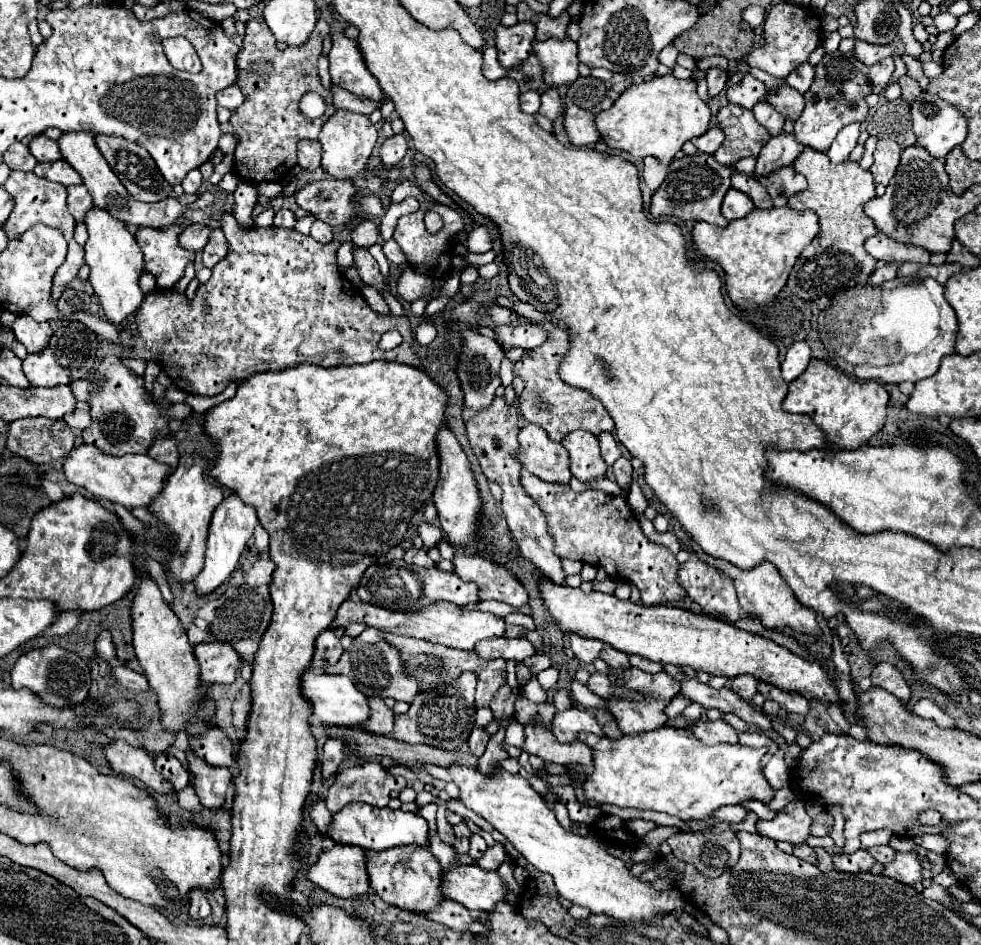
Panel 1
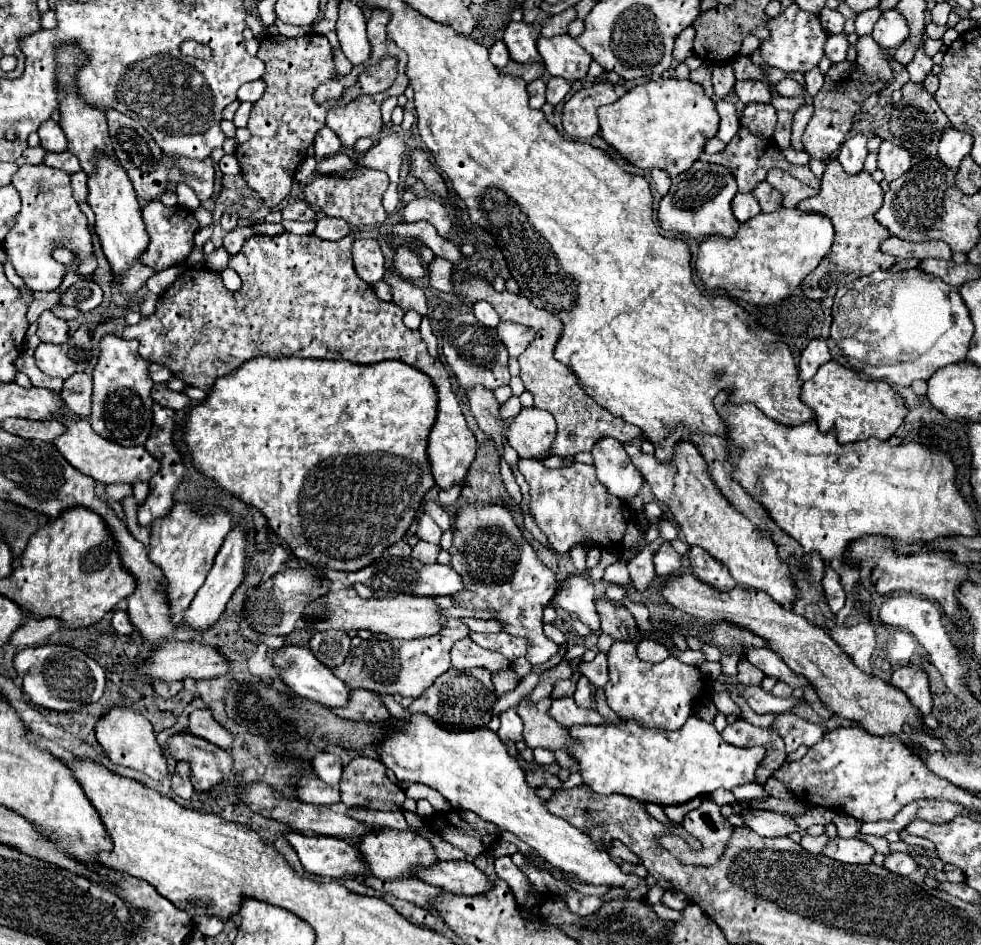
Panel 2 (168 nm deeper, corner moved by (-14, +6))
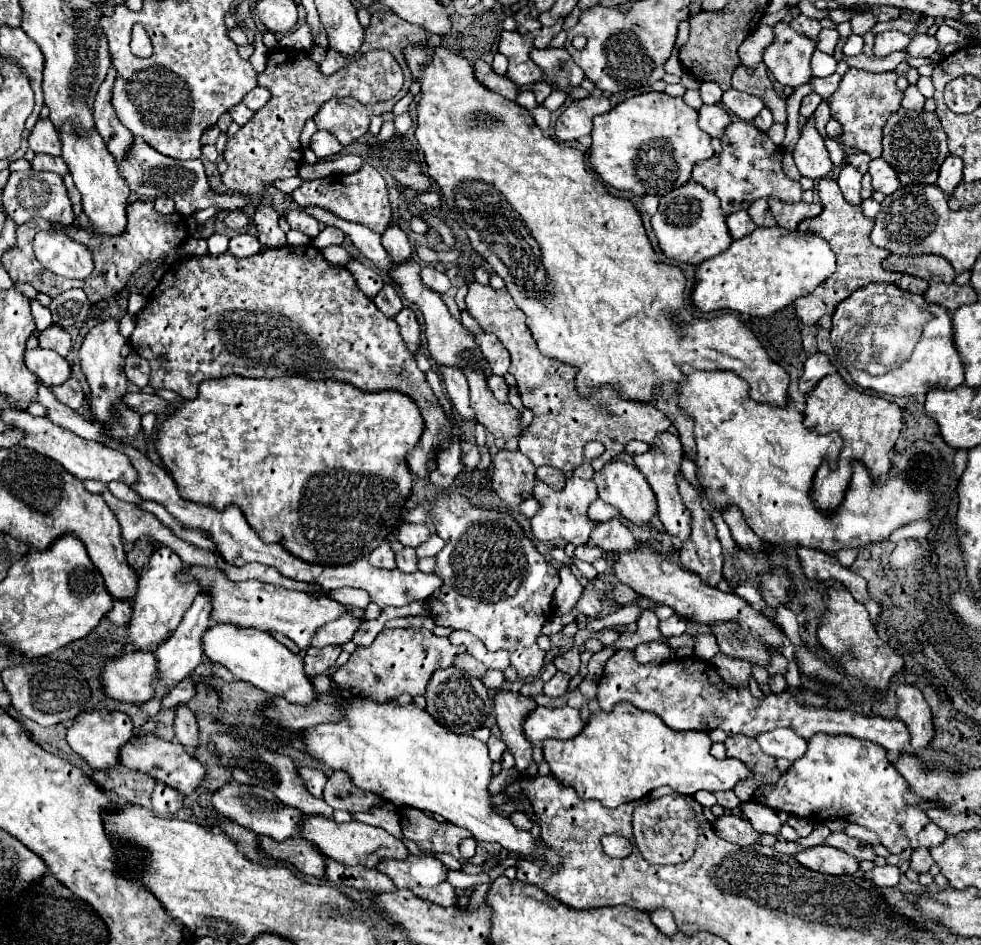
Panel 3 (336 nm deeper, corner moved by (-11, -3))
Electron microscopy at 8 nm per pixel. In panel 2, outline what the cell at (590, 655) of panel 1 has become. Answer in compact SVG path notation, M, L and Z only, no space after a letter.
M571 576L561 582L561 590L555 596L555 604L567 612L573 612L595 634L601 632L601 620L593 602L593 584L583 576Z

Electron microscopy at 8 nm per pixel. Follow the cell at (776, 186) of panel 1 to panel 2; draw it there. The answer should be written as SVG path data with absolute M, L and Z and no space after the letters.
M739 128L739 132L735 134L735 138L725 146L725 150L713 154L713 156L705 156L703 160L707 162L717 162L717 164L723 164L723 166L729 166L737 184L739 184L739 192L751 192L755 188L757 182L765 180L765 174L771 170L771 168L783 168L783 170L789 170L795 178L799 178L803 184L819 190L819 178L815 178L815 174L809 170L809 166L793 166L789 164L779 152L773 152L773 154L767 154L767 150L779 150L779 146L775 146L773 140L765 140L761 136L755 136L751 134L749 130L745 128Z

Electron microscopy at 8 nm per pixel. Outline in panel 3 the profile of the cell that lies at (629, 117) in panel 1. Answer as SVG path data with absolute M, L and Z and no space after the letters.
M642 93L630 97L616 105L612 111L594 119L594 129L590 133L590 165L600 175L600 179L620 191L632 191L636 195L666 195L682 187L692 173L692 167L700 159L708 159L714 155L710 145L710 137L698 127L698 111L688 107L682 97L670 97L666 93Z

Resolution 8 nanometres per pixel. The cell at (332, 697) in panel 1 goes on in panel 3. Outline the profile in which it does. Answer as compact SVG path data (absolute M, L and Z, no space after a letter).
M214 623L202 635L204 655L228 669L236 679L248 681L254 687L266 691L268 695L280 695L290 703L312 703L316 701L316 691L310 679L304 675L304 661L278 643L270 633L254 627L238 627L232 623Z

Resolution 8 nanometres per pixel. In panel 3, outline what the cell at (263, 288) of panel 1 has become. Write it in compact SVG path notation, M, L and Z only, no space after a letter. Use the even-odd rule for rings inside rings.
M282 247L282 249L262 249L260 253L252 255L252 257L244 257L244 259L238 259L238 257L232 257L232 253L222 253L222 255L202 255L202 257L186 257L186 259L180 259L178 263L170 265L168 271L164 273L164 277L160 279L158 287L152 291L146 307L136 315L136 329L130 337L130 343L134 347L134 351L148 359L150 361L150 367L152 367L152 373L150 373L150 381L148 385L154 387L154 389L170 389L174 393L178 393L180 397L184 399L196 399L198 395L198 385L206 379L220 379L220 377L226 377L226 375L240 375L240 377L282 377L282 375L300 375L300 377L308 377L308 379L332 379L332 381L348 381L350 385L358 387L358 389L364 389L364 391L370 391L370 393L378 393L378 391L400 391L404 395L408 395L420 409L422 413L422 419L424 419L424 433L420 437L420 443L408 453L408 467L414 475L418 477L430 477L430 471L426 467L428 459L436 457L440 451L438 447L446 441L446 447L450 445L450 421L444 413L444 409L440 407L438 399L434 397L430 385L426 383L426 377L424 373L416 367L416 359L412 357L412 353L408 351L404 339L400 337L400 327L396 325L394 319L390 317L384 317L376 305L372 303L372 299L368 299L356 285L352 273L346 269L346 267L338 267L338 265L330 265L322 253L316 249L316 247ZM158 359L164 359L166 363L160 363Z

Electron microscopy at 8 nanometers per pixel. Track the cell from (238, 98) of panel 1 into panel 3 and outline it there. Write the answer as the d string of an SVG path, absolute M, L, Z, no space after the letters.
M256 87L256 89L252 89L242 101L244 101L244 105L248 105L252 111L258 111L258 109L262 109L262 107L268 103L268 99L270 99L270 91L268 91L266 87Z

